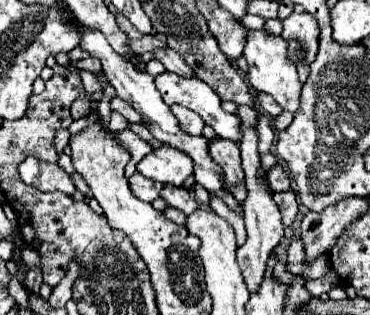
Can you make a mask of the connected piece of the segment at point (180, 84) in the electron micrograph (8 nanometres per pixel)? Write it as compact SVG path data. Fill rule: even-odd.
M165 71L165 73L161 73L161 75L155 77L155 85L157 85L157 89L159 89L159 93L161 93L161 97L163 97L163 101L165 101L167 105L173 105L173 103L183 105L183 107L187 107L187 109L199 113L199 115L203 117L203 121L215 129L217 137L231 139L231 141L235 141L235 143L241 141L241 133L239 133L241 121L239 121L239 117L237 117L235 113L233 113L233 115L231 115L231 113L225 113L225 111L221 109L219 95L217 95L207 83L203 83L201 79L197 79L197 77L181 77L181 75L177 75L177 73Z

